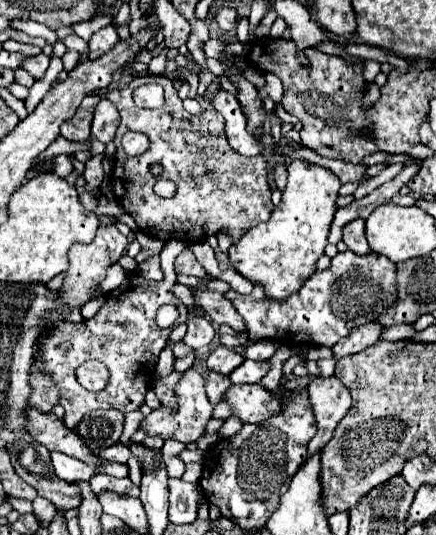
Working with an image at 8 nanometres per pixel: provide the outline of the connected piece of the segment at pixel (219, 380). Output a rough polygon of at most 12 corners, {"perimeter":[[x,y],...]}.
{"perimeter":[[209,371],[207,397],[213,405],[223,399],[231,383],[223,375]]}

